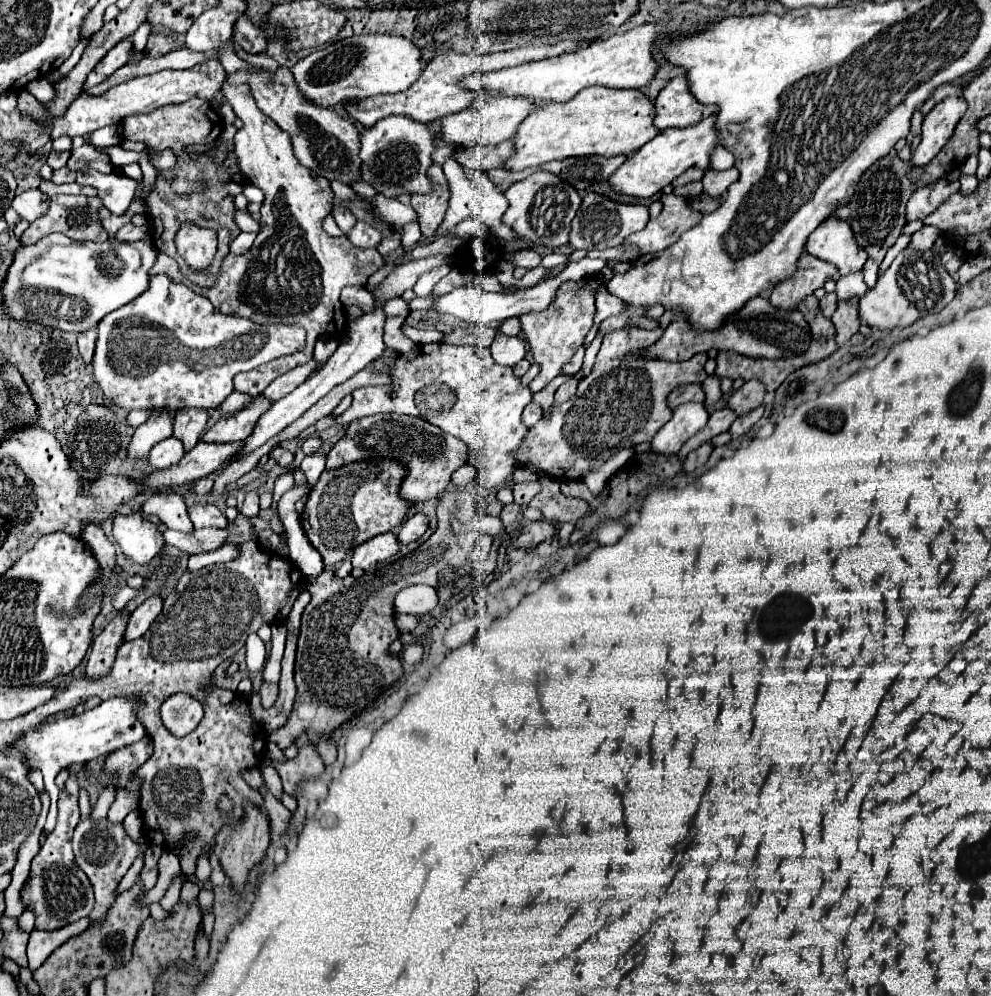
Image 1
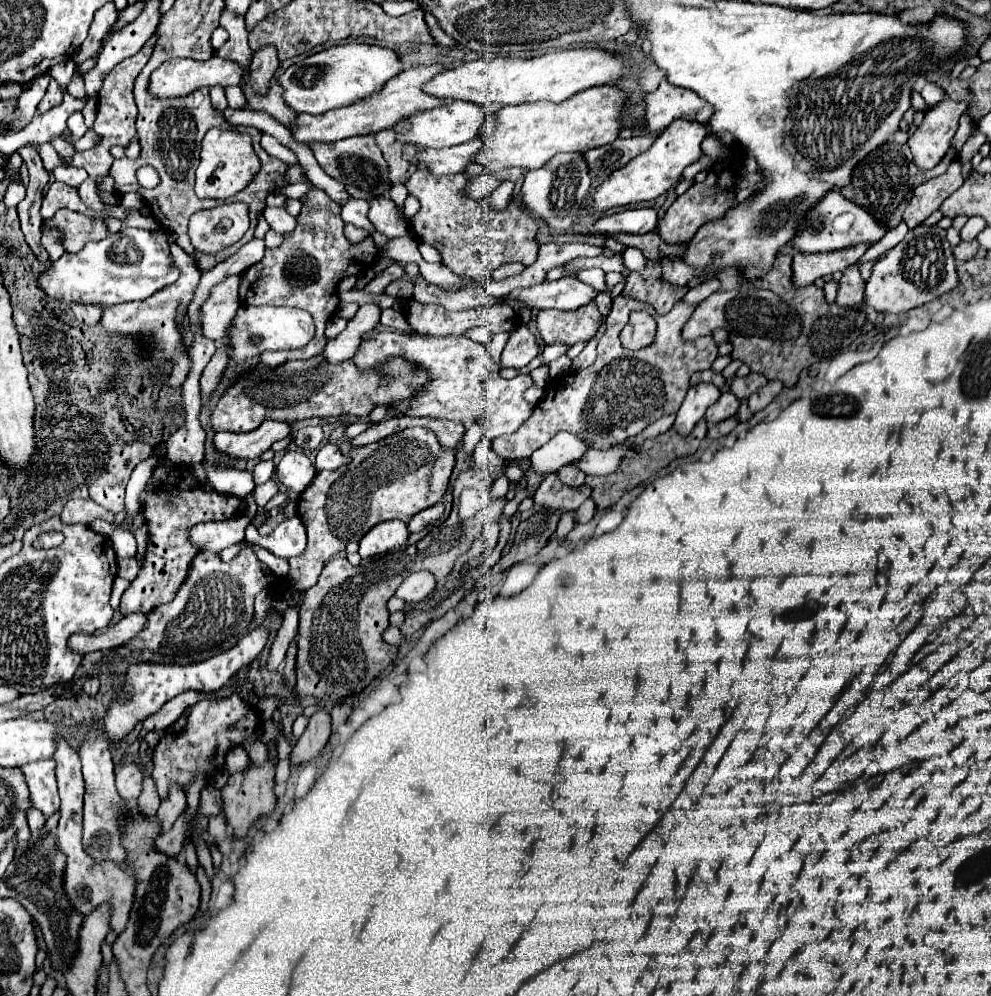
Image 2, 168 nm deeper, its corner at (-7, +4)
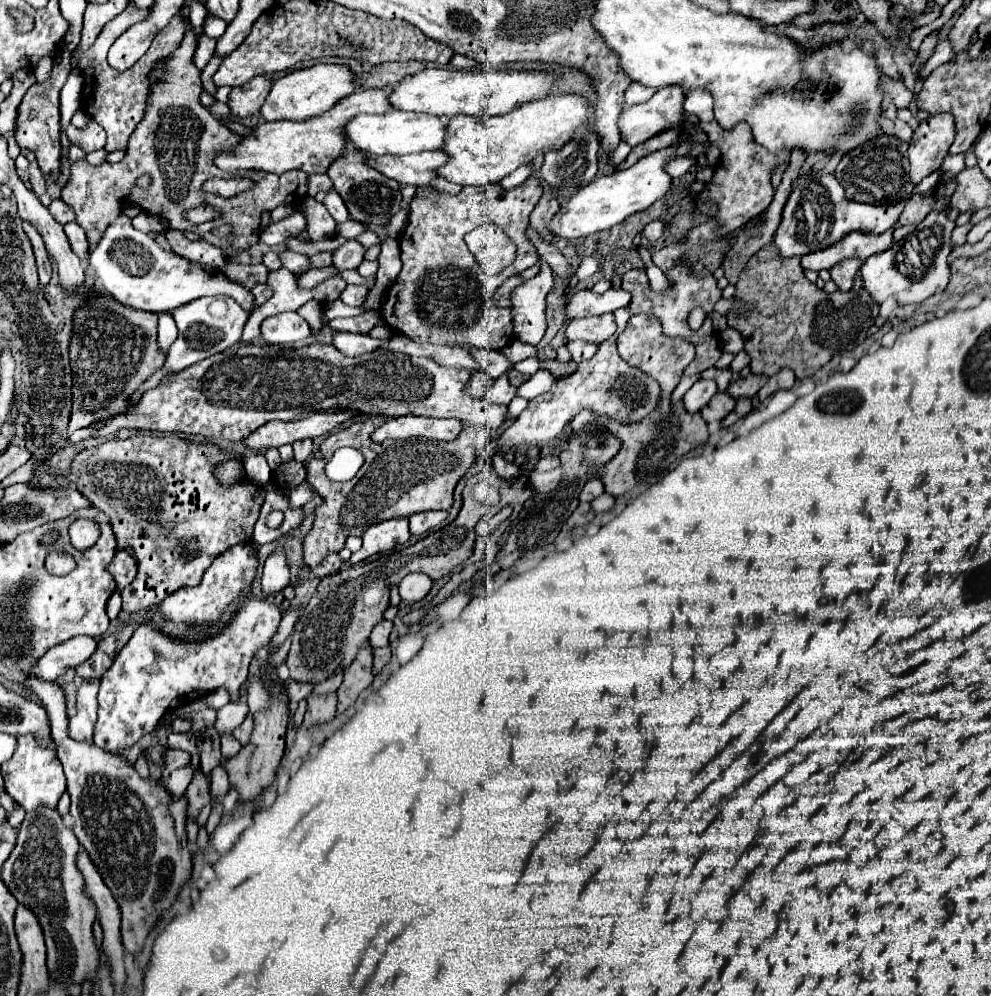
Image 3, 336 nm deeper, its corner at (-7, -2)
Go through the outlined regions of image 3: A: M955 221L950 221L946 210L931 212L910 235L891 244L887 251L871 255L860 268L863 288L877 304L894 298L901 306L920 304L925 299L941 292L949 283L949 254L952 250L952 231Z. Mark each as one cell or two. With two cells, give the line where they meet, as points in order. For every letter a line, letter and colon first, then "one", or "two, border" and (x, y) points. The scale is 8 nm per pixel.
A: one

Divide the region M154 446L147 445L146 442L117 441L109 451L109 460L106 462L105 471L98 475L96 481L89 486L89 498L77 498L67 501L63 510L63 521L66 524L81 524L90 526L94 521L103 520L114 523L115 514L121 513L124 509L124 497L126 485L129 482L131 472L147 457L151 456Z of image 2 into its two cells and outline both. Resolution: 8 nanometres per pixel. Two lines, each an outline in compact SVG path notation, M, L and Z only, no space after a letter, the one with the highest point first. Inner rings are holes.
M117 441L109 451L105 471L89 486L89 498L104 509L121 513L131 472L140 461L151 456L153 449L146 442Z
M77 498L67 501L63 510L63 521L66 524L90 526L94 521L103 520L114 523L115 513L104 509L90 498Z

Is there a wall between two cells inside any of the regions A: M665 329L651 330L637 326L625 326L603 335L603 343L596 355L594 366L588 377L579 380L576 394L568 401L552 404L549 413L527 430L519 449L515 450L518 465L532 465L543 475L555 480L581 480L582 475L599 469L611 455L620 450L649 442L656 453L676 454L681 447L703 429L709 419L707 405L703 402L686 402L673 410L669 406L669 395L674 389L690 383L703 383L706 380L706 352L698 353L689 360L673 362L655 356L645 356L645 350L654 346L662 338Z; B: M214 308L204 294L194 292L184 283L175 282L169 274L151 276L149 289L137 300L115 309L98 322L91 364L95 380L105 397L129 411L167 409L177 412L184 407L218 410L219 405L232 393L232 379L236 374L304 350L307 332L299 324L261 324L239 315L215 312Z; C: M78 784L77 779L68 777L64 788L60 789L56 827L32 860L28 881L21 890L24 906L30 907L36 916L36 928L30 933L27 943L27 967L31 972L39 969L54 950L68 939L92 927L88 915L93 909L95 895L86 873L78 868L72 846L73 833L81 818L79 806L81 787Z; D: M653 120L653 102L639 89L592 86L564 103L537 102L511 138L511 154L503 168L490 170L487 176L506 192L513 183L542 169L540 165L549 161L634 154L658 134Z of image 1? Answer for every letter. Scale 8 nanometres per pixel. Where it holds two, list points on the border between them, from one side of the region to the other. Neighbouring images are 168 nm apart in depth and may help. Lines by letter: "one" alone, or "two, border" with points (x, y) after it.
A: two, border (673, 410), (671, 417), (653, 435), (649, 442)
B: one
C: two, border (87, 917), (74, 918), (68, 924), (52, 930), (35, 930)
D: two, border (539, 167), (527, 167), (519, 172), (502, 168)

